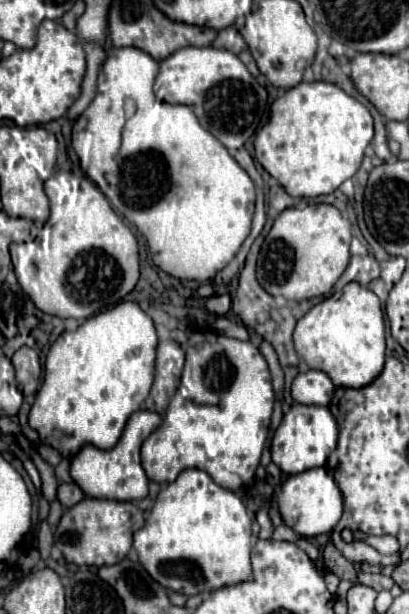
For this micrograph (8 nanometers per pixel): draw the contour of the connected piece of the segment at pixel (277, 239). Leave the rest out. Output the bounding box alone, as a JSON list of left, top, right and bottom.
[258,205,350,301]

